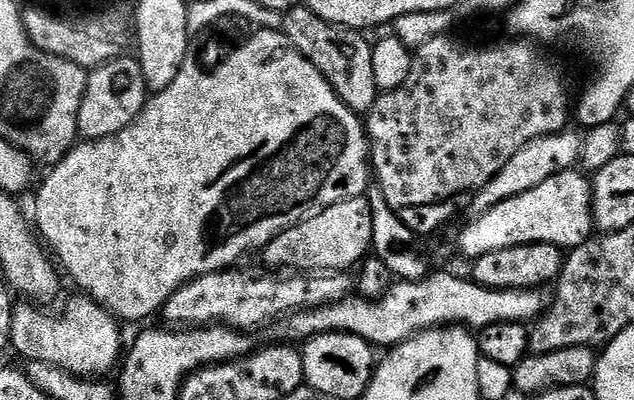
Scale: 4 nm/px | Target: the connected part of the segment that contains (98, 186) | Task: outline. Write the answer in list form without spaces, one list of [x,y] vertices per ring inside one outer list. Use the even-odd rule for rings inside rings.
[[[272,30],[267,36],[259,36],[259,40],[251,44],[251,48],[243,48],[243,52],[239,52],[239,56],[235,56],[235,60],[231,60],[231,64],[227,64],[227,68],[223,68],[219,76],[199,76],[195,68],[184,63],[177,78],[173,78],[173,82],[165,90],[155,92],[148,99],[141,115],[129,127],[104,140],[76,143],[48,172],[51,173],[44,178],[43,185],[39,188],[39,197],[35,200],[35,216],[33,212],[38,235],[61,268],[63,263],[62,271],[71,275],[72,282],[79,287],[78,291],[123,322],[143,320],[154,312],[156,315],[168,298],[187,281],[207,276],[210,272],[234,269],[238,265],[235,263],[242,256],[247,256],[250,252],[258,253],[269,242],[273,242],[277,234],[297,226],[302,220],[308,220],[318,212],[324,212],[337,202],[364,195],[369,188],[367,179],[370,181],[373,176],[369,167],[369,141],[364,121],[347,107],[347,103],[331,89],[327,79],[279,30]],[[214,220],[215,232],[206,236]]]

